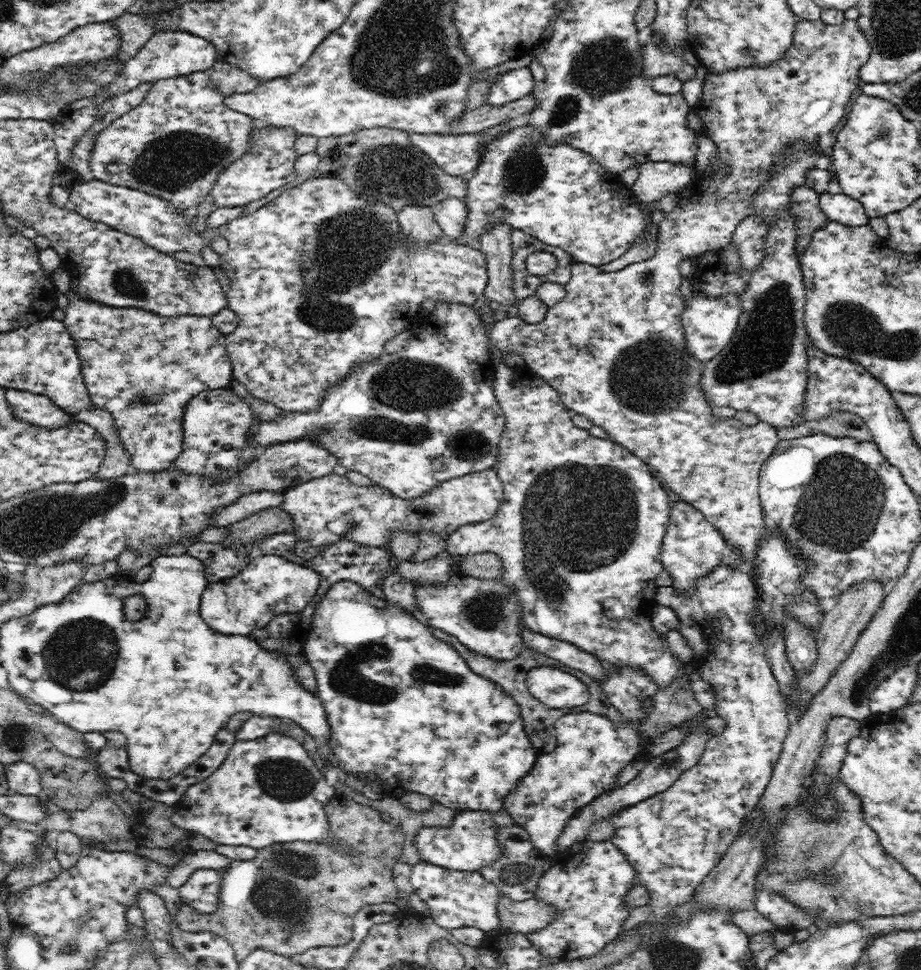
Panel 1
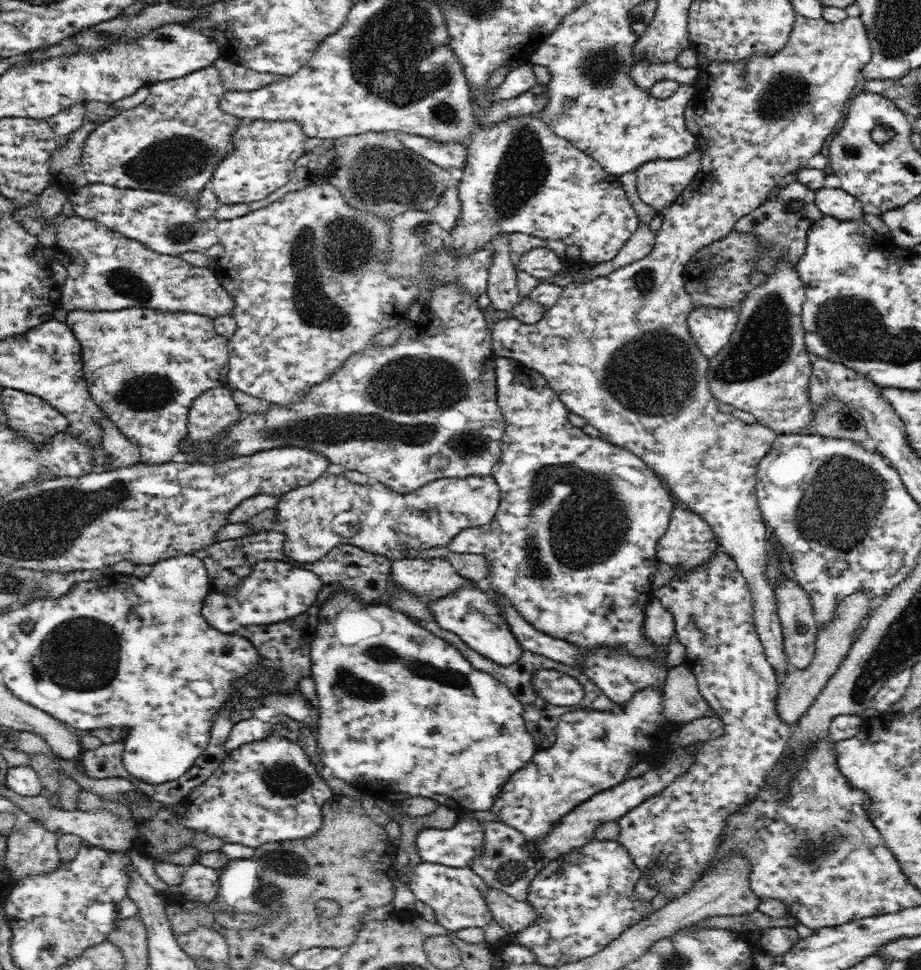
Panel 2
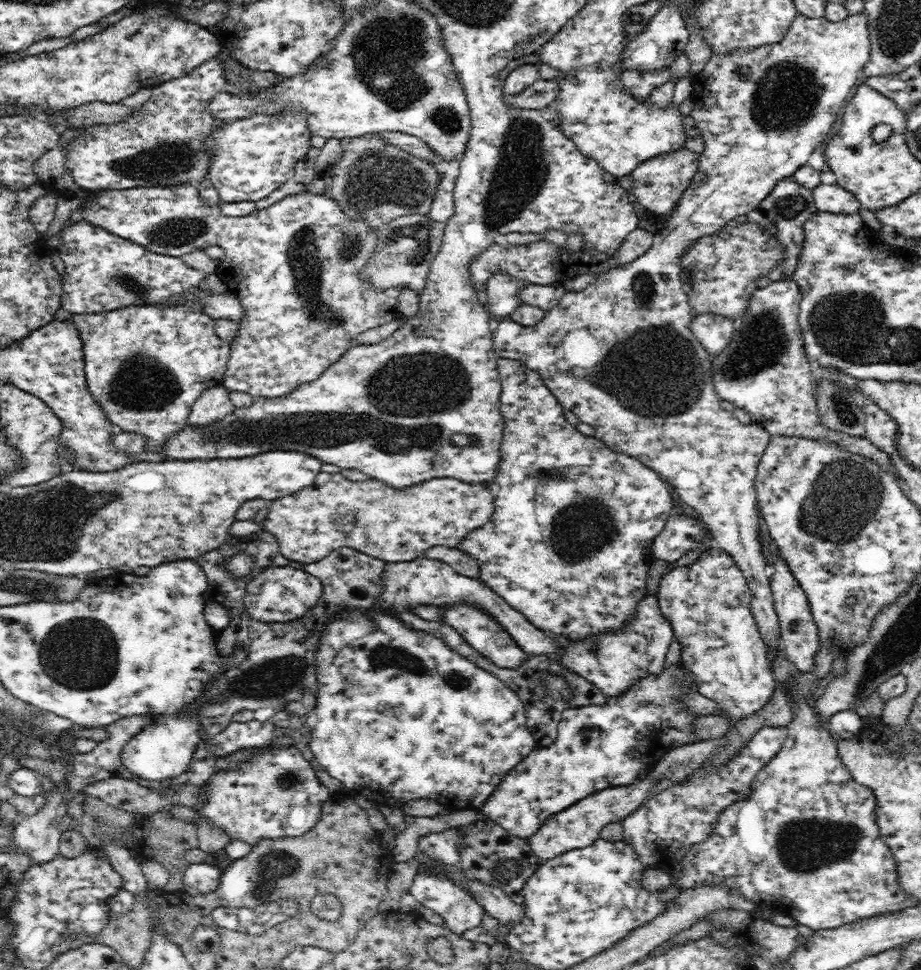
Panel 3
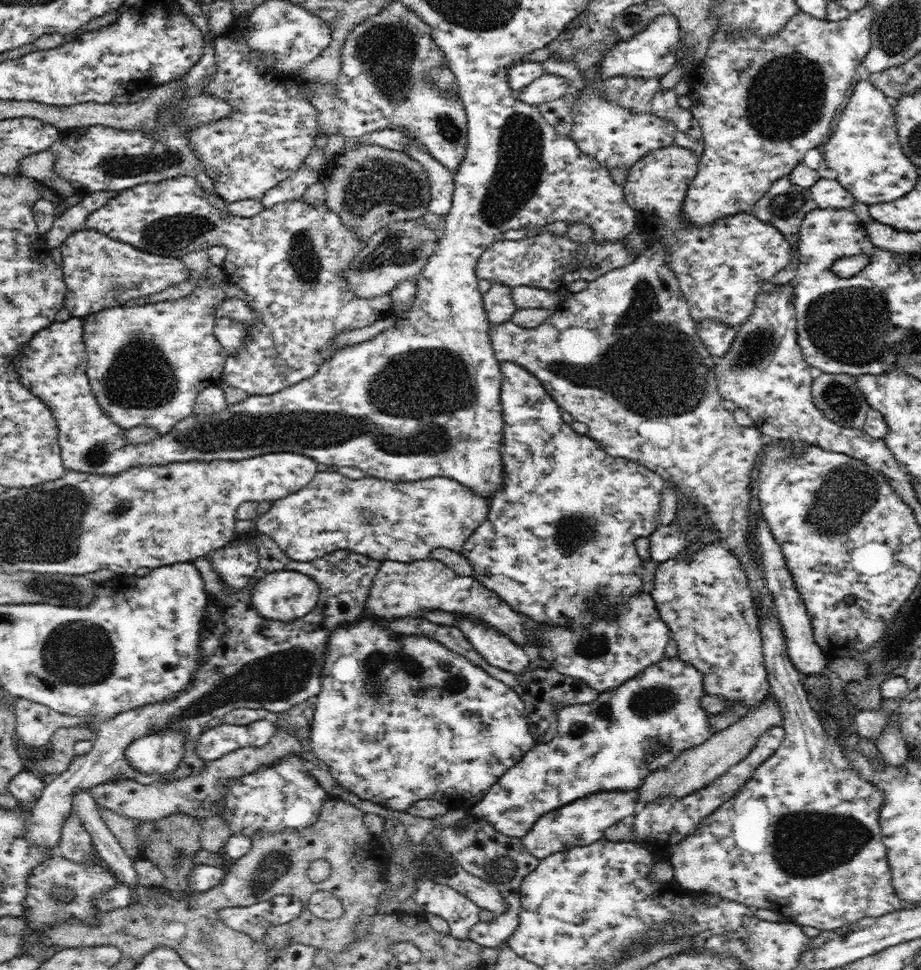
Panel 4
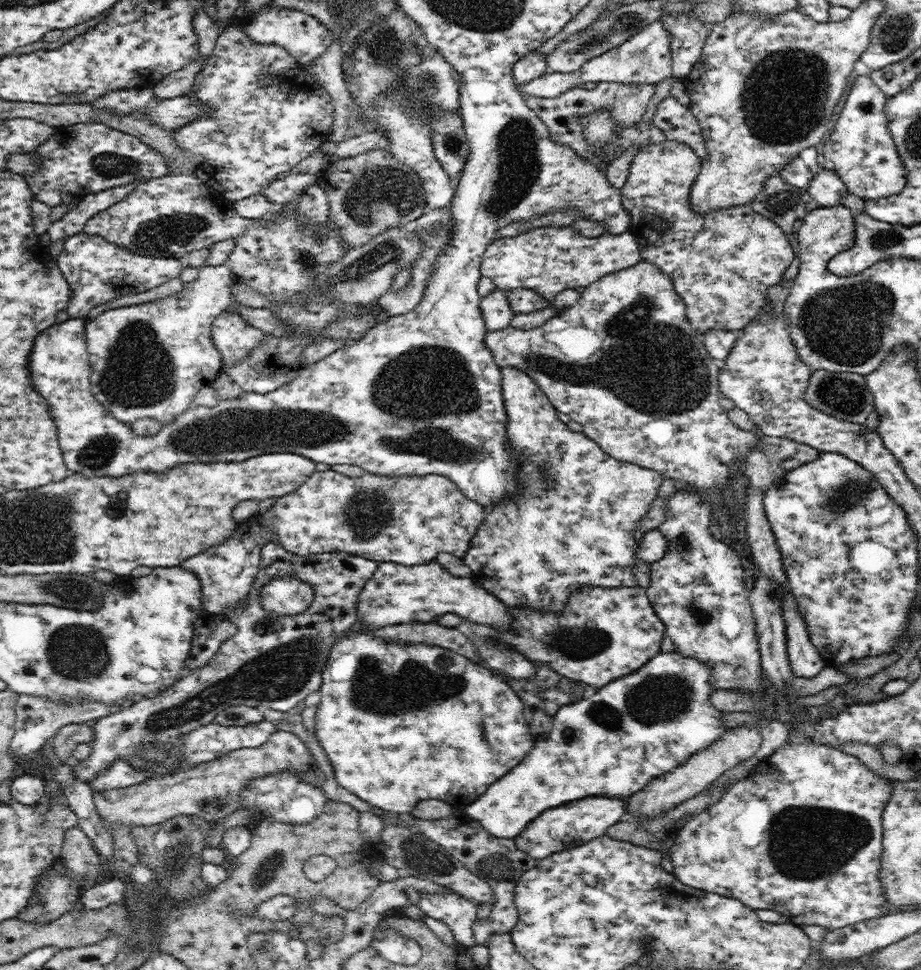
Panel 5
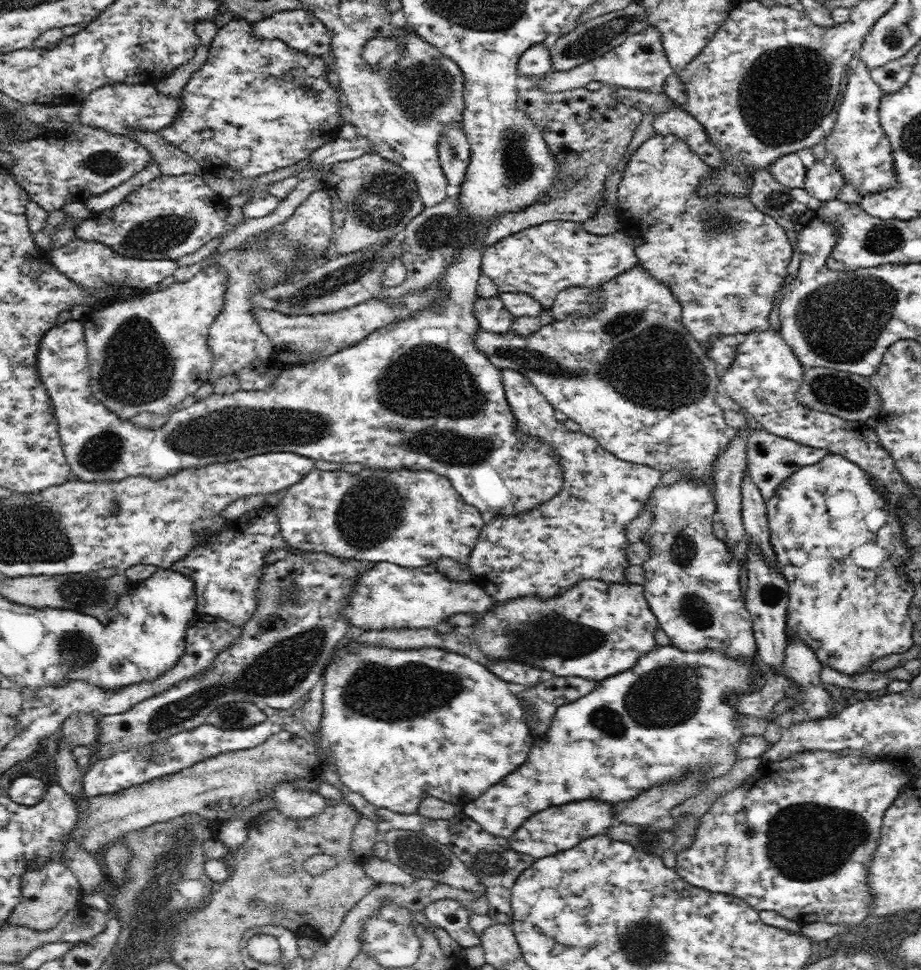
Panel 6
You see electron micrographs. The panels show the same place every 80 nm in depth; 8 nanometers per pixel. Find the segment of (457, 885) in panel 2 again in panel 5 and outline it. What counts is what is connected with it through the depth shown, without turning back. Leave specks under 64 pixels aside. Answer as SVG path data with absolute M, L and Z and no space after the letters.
M438 891L423 894L418 906L430 918L446 923L456 943L468 948L474 946L472 924L477 919L478 905L476 902L454 891Z

